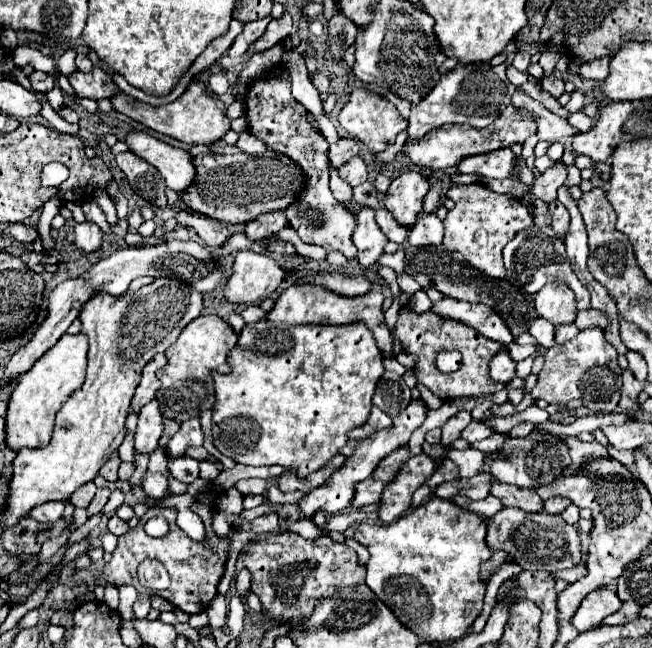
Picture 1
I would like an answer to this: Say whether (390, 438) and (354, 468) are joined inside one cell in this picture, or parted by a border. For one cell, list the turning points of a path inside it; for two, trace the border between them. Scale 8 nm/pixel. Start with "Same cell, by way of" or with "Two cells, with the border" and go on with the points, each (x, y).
Same cell, by way of (374, 453)

